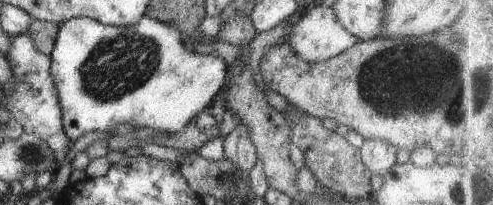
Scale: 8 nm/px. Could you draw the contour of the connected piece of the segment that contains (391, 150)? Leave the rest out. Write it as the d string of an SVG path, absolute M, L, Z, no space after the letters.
M364 139L363 145L358 148L362 154L363 165L377 175L386 175L395 165L399 151L397 146L384 140Z

